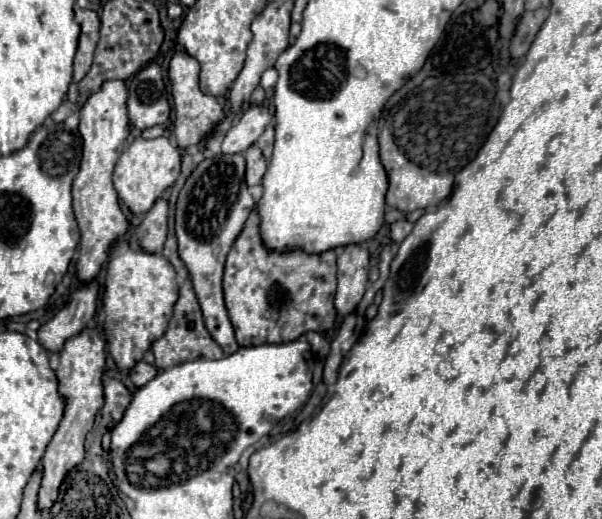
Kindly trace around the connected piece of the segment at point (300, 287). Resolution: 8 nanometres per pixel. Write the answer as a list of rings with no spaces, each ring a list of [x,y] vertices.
[[[256,208],[250,212],[244,230],[232,244],[222,282],[228,316],[240,346],[284,344],[304,332],[326,332],[336,324],[336,252],[308,254],[300,248],[276,252],[264,246]]]

